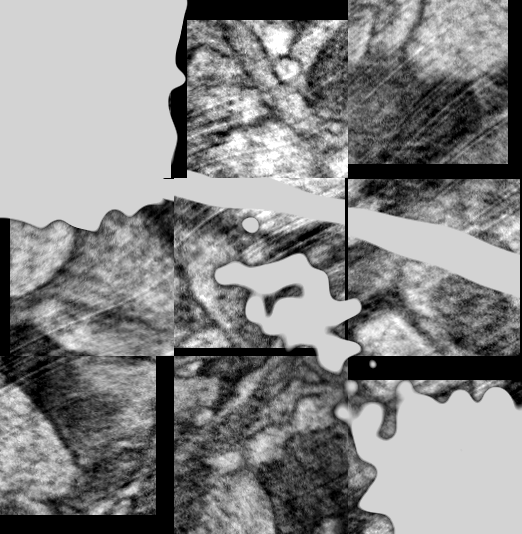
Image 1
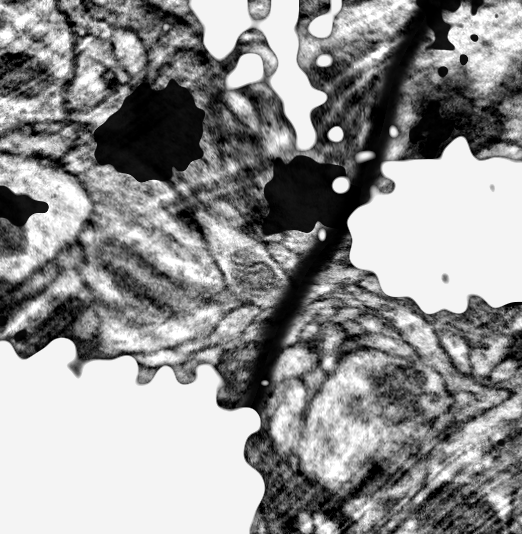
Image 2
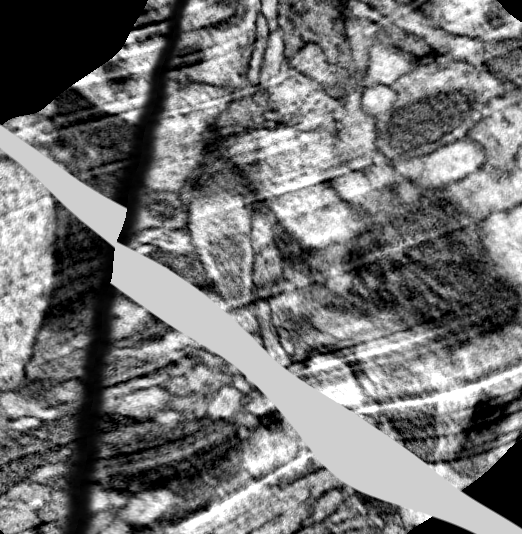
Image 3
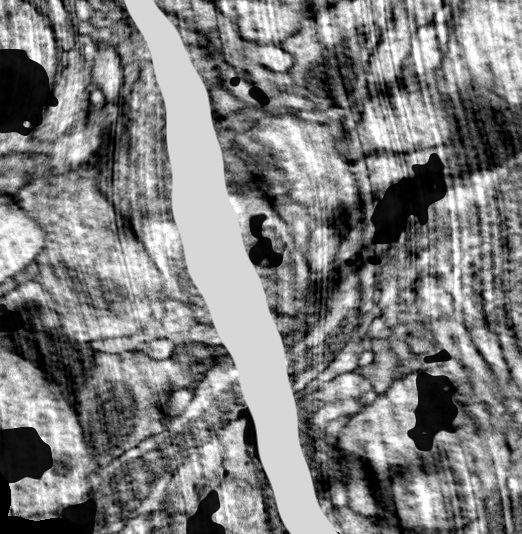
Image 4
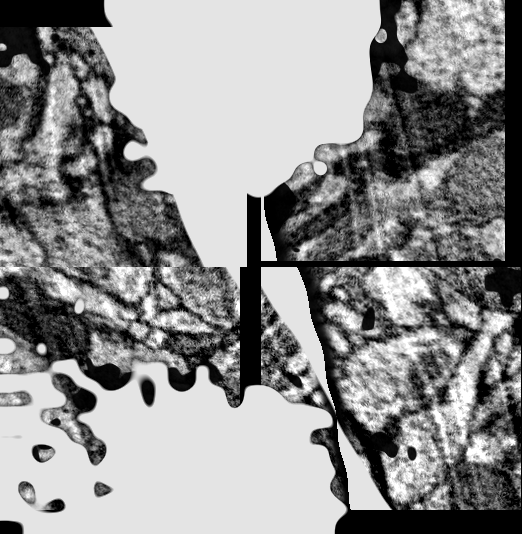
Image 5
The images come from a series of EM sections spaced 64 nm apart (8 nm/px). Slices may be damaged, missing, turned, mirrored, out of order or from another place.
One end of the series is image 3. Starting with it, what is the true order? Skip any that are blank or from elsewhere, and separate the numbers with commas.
3, 1, 5, 4, 2

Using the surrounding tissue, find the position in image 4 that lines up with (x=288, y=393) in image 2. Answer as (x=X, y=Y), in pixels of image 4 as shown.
(x=338, y=402)

